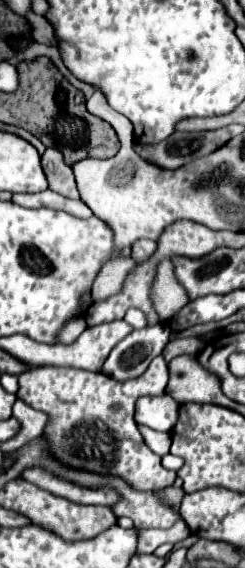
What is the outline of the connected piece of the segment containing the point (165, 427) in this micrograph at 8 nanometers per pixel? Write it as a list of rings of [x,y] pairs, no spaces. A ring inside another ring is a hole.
[[[165,394],[165,398],[143,396],[137,402],[135,420],[137,424],[145,424],[159,432],[171,432],[179,420],[179,402]]]

